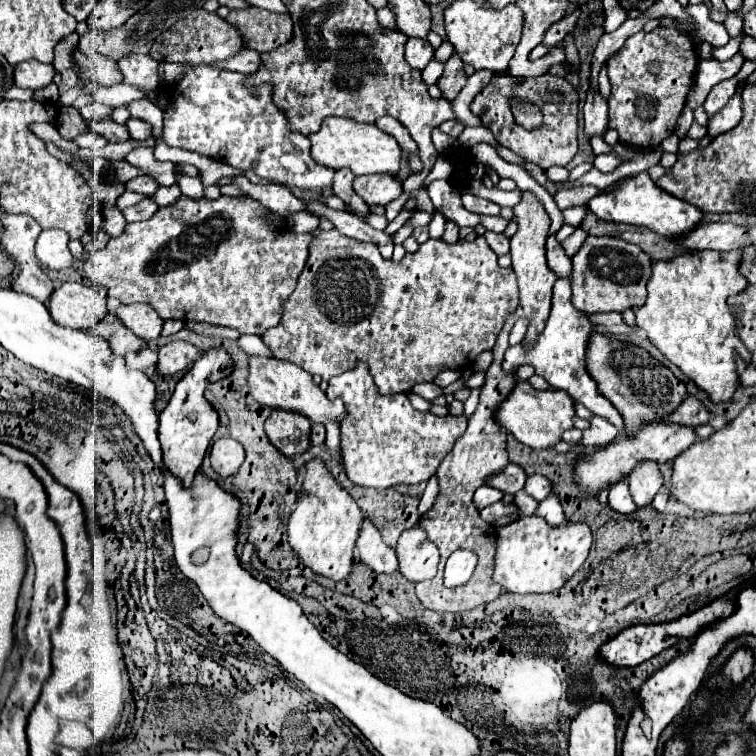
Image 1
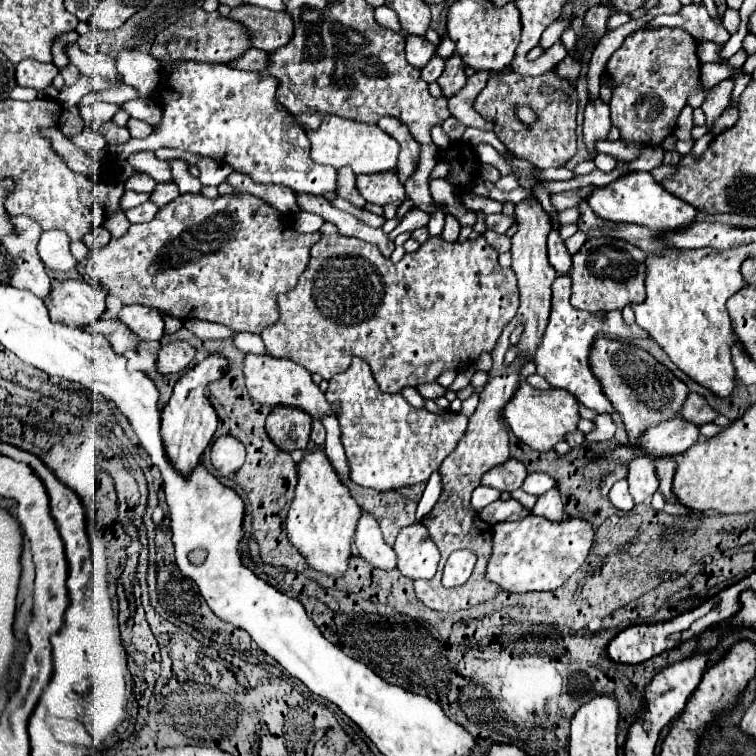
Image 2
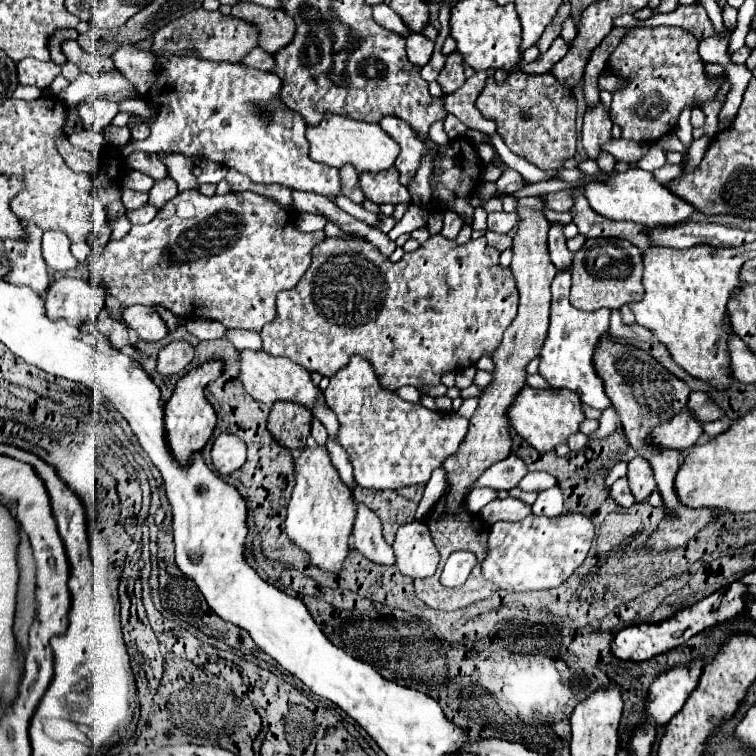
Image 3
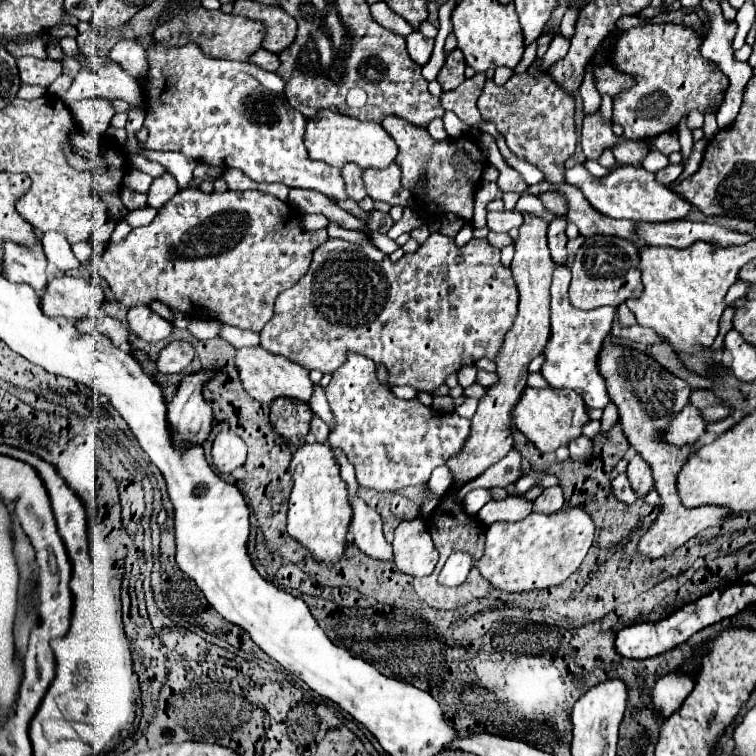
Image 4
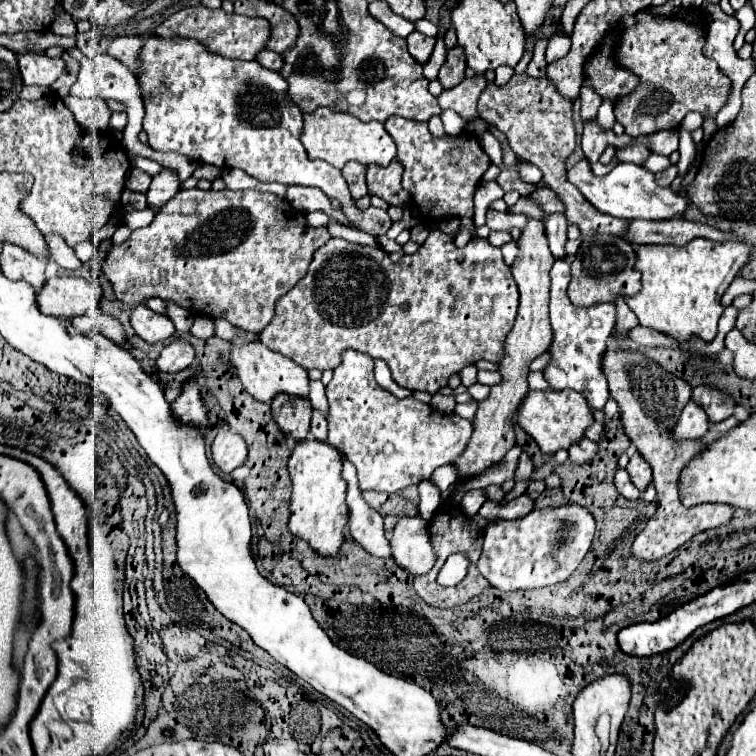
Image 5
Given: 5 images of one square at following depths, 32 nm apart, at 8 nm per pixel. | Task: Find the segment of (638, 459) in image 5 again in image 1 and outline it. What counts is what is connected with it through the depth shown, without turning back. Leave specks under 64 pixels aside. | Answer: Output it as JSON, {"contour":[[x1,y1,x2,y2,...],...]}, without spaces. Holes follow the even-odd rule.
{"contour":[[650,460,638,462,636,468,628,476,628,484,630,484,630,494,636,502,636,506,650,504,654,494,662,486,662,474,658,470,658,464,650,462]]}

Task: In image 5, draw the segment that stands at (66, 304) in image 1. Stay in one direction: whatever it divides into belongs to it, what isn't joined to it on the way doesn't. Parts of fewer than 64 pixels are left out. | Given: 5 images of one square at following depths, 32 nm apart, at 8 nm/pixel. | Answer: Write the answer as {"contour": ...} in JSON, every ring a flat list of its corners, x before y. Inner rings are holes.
{"contour":[[58,276,46,280,46,284,36,294,40,312,48,316,80,316,86,312,100,310,102,288,86,278]]}

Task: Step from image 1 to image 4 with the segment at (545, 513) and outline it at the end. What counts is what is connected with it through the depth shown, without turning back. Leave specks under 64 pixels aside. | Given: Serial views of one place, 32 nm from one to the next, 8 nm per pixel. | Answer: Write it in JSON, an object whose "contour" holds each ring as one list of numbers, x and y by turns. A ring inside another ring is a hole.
{"contour":[[556,486,556,488,546,488,536,500,534,500,534,510,536,512,556,512,560,510,564,504,564,498,562,498,562,488]]}

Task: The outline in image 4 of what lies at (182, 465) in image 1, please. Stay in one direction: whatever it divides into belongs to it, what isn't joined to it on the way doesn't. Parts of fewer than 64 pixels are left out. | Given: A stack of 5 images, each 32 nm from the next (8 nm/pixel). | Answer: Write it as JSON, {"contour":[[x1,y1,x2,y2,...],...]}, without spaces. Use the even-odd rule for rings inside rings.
{"contour":[[200,370,186,376,180,382,178,394,168,404,168,422,172,422,174,432,180,440,204,442,212,426,212,408,202,398,202,384,212,376,212,372]]}

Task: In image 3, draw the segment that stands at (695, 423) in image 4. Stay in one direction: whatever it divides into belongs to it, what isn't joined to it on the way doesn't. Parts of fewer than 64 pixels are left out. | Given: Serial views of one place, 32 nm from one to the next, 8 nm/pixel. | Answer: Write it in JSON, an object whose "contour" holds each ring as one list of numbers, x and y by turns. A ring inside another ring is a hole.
{"contour":[[684,408,678,416,674,416,670,422,664,422,652,432,652,444,660,448,686,450,696,444,700,434,702,422,688,408]]}

